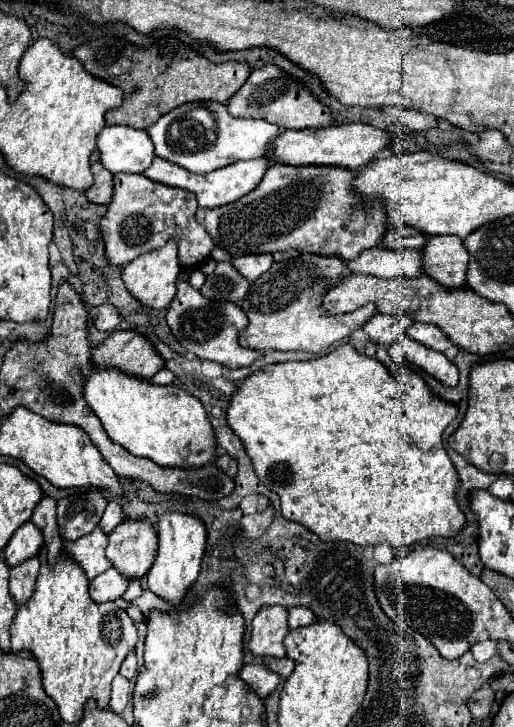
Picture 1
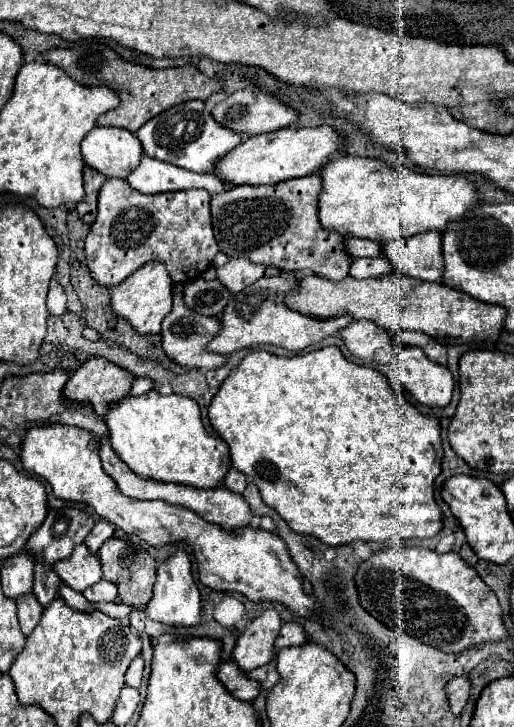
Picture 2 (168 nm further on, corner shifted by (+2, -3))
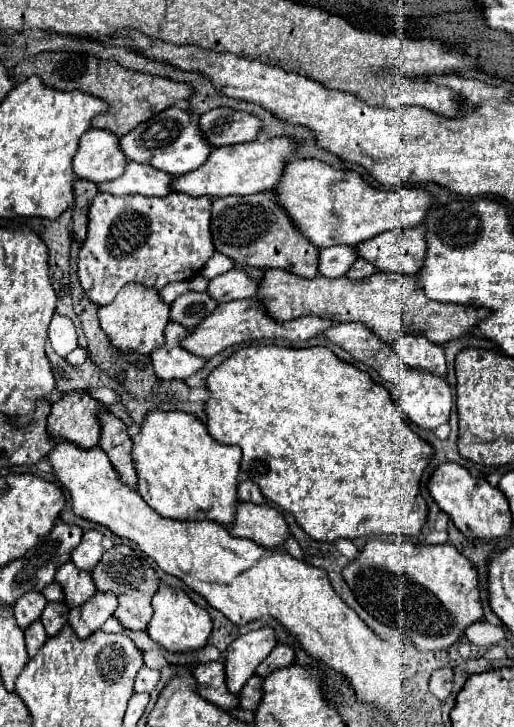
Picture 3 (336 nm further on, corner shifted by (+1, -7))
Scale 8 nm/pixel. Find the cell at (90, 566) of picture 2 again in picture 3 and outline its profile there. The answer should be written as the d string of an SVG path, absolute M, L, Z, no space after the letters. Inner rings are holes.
M71 562L63 564L57 570L55 582L59 582L63 586L69 608L81 606L83 602L87 602L97 592L97 588L91 580L91 574L89 572L79 572L79 568L75 568L75 564L71 564Z

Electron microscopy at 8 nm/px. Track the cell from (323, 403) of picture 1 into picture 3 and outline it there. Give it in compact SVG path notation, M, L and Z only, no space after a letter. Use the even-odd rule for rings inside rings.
M247 346L247 348L241 348L235 354L231 354L219 368L215 368L209 374L207 388L211 392L211 400L205 404L205 412L207 412L207 430L209 430L211 438L215 438L219 444L239 446L243 452L241 470L247 474L247 478L251 478L261 488L263 496L269 502L273 502L281 510L293 514L297 524L307 534L311 534L315 540L335 542L339 538L355 540L355 538L383 536L383 534L397 537L417 536L423 530L423 526L427 524L429 508L427 508L427 504L419 492L419 484L421 484L421 476L423 476L425 468L429 466L435 450L431 444L421 440L405 424L401 408L391 400L389 392L383 386L373 382L373 378L365 370L359 370L353 364L339 360L329 348L323 348L323 346L299 348L299 350L279 348L279 346Z

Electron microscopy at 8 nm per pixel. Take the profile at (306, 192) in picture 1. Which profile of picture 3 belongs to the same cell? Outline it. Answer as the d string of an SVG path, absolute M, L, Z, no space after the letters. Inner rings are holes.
M259 192L251 196L227 196L213 200L211 234L217 252L237 264L255 268L281 268L301 278L319 276L319 248L301 236L299 228L277 202L277 192Z

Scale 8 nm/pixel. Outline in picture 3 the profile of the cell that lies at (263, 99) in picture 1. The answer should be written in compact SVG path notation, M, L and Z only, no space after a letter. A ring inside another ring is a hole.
M215 108L199 118L199 126L213 146L243 144L257 138L263 128L261 118L233 110L233 108Z

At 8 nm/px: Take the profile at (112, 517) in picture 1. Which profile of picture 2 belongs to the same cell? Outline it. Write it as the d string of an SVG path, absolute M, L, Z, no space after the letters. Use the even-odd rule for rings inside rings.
M98 522L98 524L94 524L94 528L90 530L90 534L86 536L86 540L84 540L84 544L86 544L86 548L90 550L90 552L98 552L98 548L108 540L108 538L112 538L112 534L114 534L114 528L112 528L112 524L106 524L106 522Z

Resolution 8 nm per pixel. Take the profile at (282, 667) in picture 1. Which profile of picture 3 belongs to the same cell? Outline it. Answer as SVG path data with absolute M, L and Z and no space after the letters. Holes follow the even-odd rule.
M251 676L249 680L247 680L247 684L243 686L243 690L241 690L241 694L239 694L239 706L241 708L245 708L245 710L255 710L257 708L257 704L261 702L261 692L263 692L263 678L261 676Z

